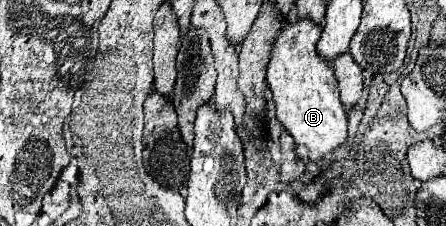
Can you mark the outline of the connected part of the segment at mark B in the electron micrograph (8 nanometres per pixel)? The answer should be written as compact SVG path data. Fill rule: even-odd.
M312 20L286 22L276 36L266 80L274 94L276 116L296 142L296 154L304 162L320 164L326 154L340 146L348 146L348 116L338 92L334 70L316 54L322 28Z

